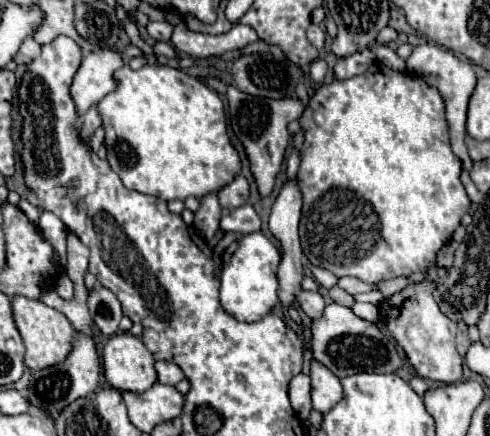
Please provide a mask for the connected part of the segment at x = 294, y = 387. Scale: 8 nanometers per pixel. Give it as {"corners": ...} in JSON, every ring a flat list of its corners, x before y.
{"corners":[[298,374,298,376,292,378,292,382,290,382,290,402,292,402,292,408,296,410,296,414,302,420,308,420,310,410,312,410,312,402,310,402,310,376]]}

